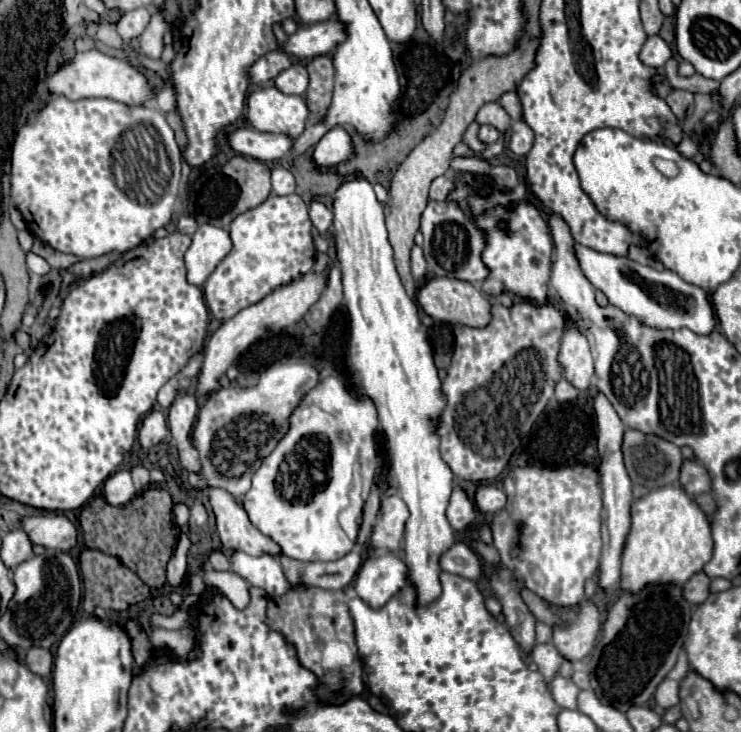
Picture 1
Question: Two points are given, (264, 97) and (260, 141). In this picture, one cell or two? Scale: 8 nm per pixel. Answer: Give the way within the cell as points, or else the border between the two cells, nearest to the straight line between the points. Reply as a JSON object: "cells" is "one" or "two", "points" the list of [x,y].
{"cells":"two","points":[[249,125],[252,129],[259,130],[259,132],[287,134],[287,136],[291,136],[291,138],[296,139]]}

